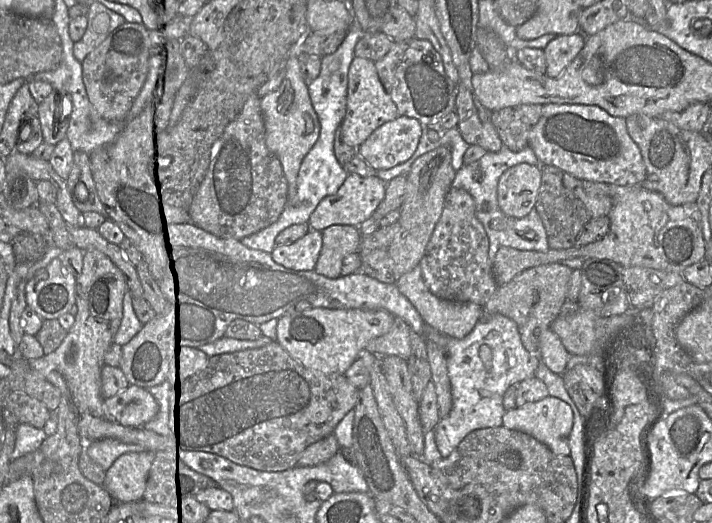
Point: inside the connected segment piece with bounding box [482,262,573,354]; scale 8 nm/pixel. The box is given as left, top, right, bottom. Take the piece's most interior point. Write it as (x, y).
(533, 299)

